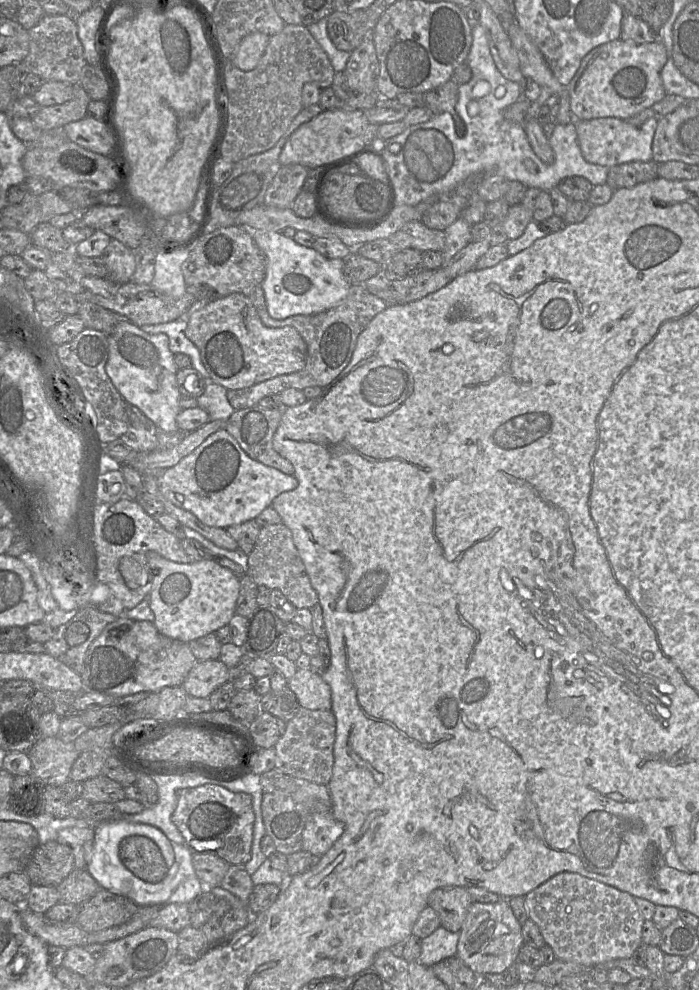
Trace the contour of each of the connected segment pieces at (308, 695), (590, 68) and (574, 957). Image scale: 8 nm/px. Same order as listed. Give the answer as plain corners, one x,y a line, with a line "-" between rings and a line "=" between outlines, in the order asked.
298,669
287,681
287,687
296,695
301,707
331,710
331,688
320,674
310,669
=
618,39
594,48
582,59
575,76
565,87
574,120
604,117
625,120
661,101
667,95
661,79
667,60
666,48
659,39
651,43
=
560,872
525,896
528,917
537,924
555,957
587,968
631,958
642,942
643,918
634,897
575,872

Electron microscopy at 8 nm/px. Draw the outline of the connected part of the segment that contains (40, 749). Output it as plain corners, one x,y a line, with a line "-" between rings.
57,736
40,738
28,751
31,774
46,786
62,786
69,780
71,768
81,754
73,742
63,742

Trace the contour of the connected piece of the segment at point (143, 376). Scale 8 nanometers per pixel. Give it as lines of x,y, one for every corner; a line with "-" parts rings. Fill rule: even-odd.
129,320
118,322
108,336
105,371
123,399
139,408
158,431
178,431
176,417
181,411
176,374
178,368
164,333
150,334

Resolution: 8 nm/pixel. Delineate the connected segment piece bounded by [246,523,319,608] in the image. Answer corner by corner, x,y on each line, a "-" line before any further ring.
283,523
261,527
257,540
248,555
247,573
259,586
279,589
296,608
311,608
319,603
290,529

